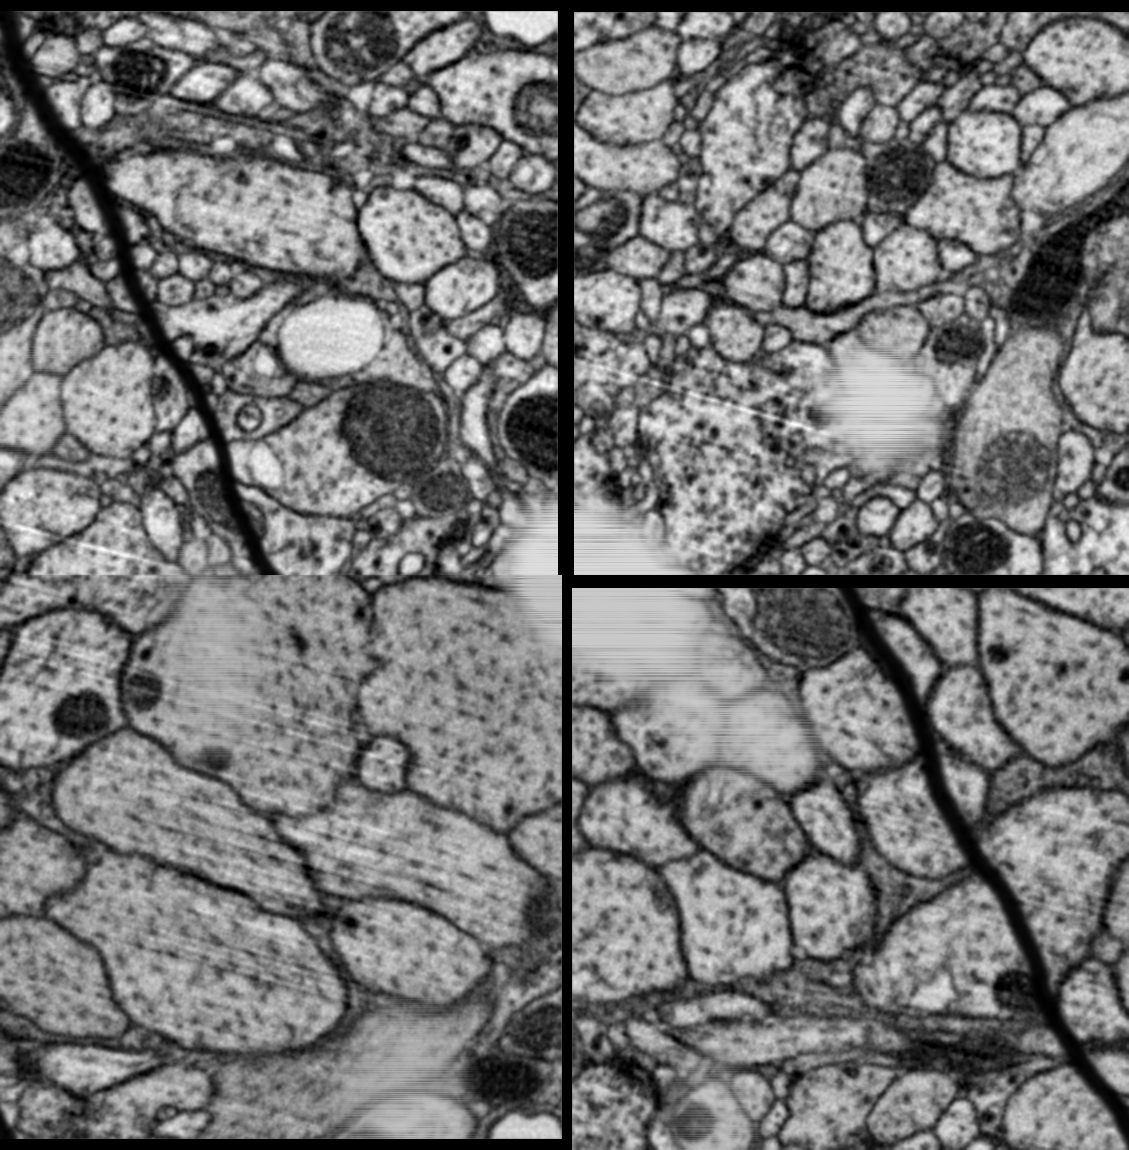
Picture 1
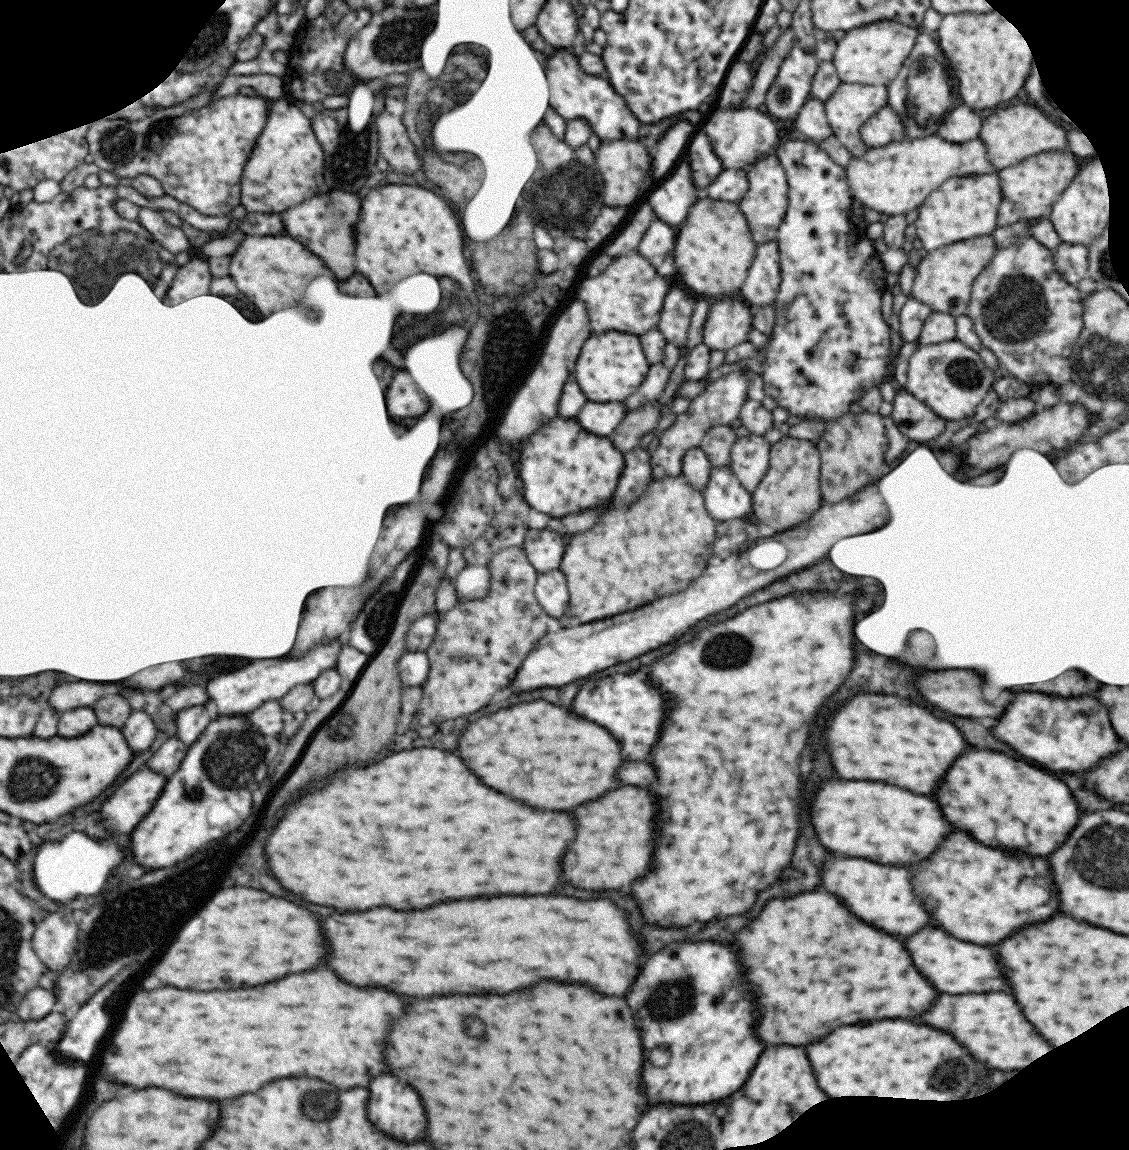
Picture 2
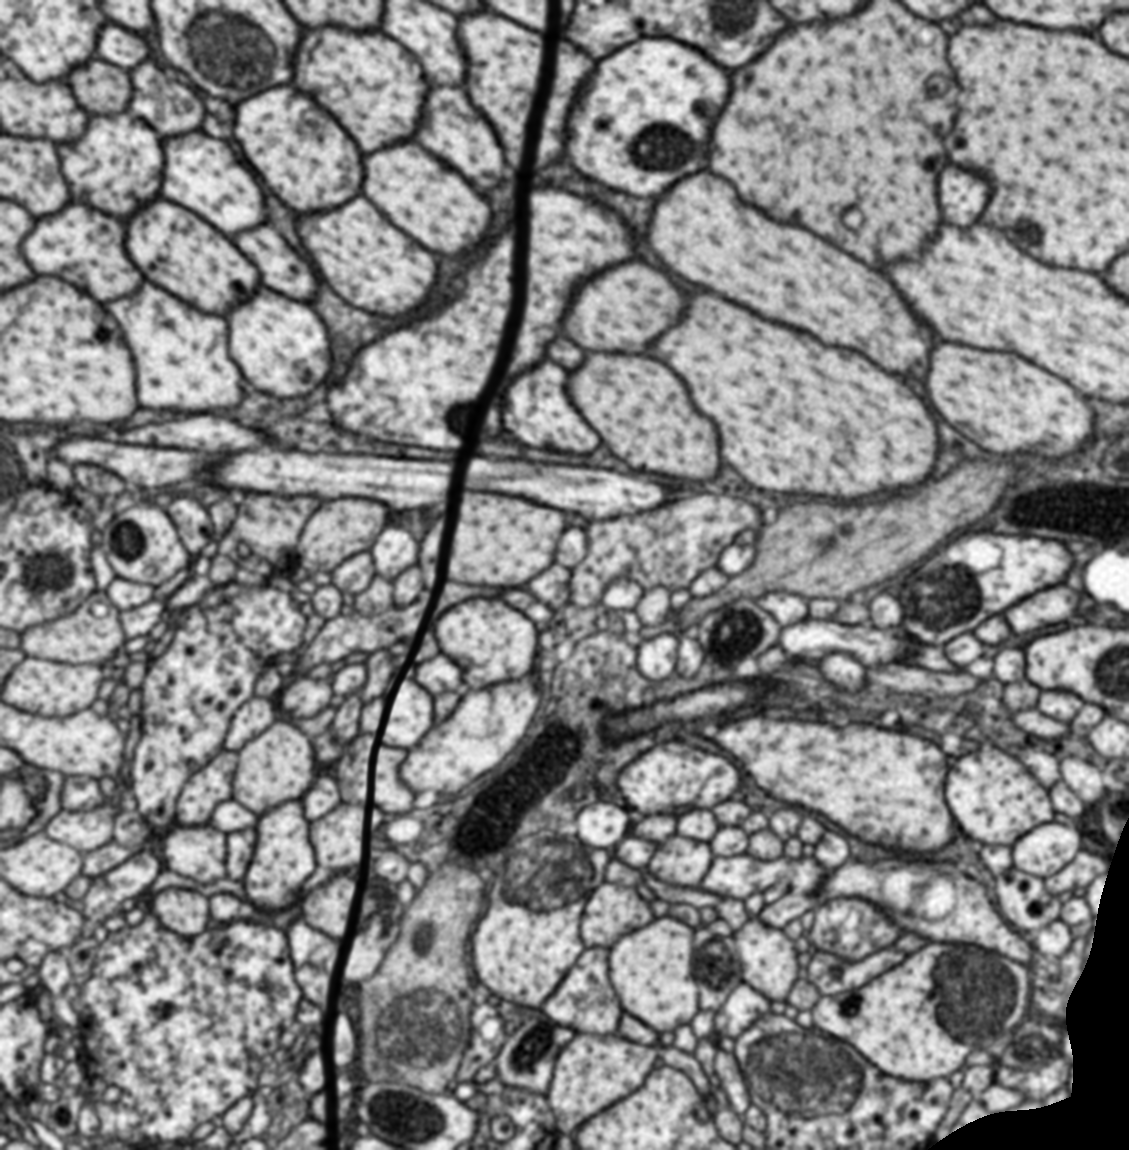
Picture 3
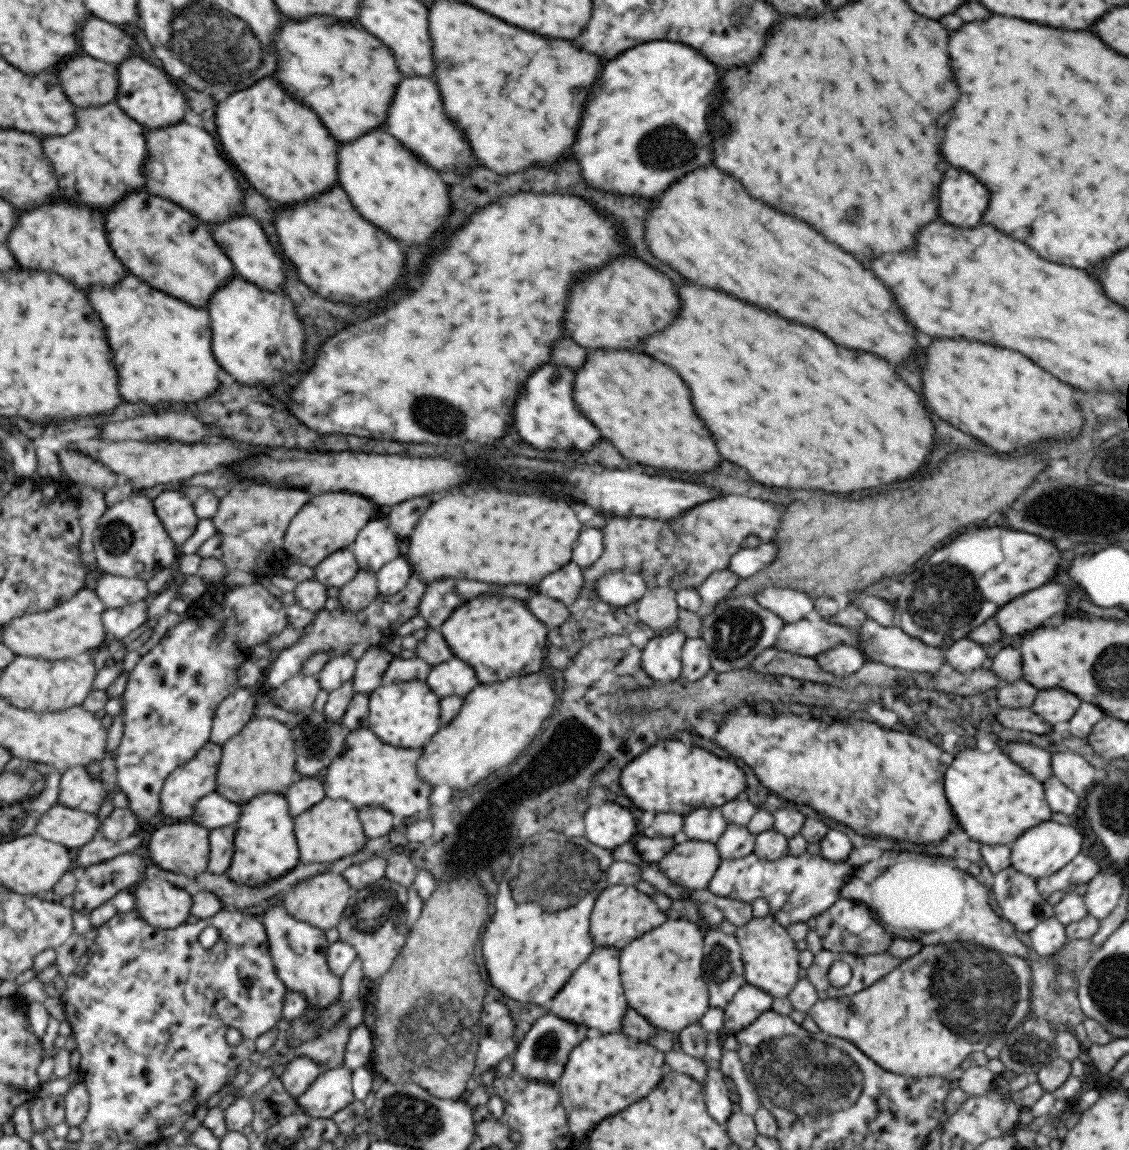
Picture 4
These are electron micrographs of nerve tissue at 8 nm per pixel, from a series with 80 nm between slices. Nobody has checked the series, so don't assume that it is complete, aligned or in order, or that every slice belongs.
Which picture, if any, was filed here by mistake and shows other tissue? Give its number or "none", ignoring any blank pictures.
none

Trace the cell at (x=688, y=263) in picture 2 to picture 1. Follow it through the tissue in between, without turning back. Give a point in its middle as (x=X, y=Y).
(x=835, y=188)

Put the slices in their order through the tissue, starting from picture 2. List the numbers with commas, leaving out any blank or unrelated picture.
2, 3, 4, 1

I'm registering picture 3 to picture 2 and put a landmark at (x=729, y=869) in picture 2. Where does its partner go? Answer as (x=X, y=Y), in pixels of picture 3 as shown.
(x=546, y=229)

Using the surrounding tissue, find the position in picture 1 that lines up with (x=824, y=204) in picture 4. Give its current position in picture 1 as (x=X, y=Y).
(x=249, y=771)

